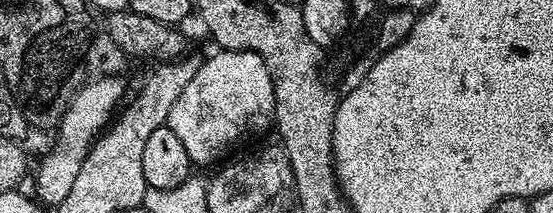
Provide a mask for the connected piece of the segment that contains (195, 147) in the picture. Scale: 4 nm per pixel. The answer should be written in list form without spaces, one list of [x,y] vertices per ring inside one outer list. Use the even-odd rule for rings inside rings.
[[[222,49],[215,57],[207,56],[196,75],[192,75],[192,83],[184,87],[184,95],[180,95],[180,99],[176,99],[176,107],[172,107],[168,124],[172,131],[176,131],[180,143],[184,143],[184,151],[188,151],[190,162],[198,166],[210,165],[218,160],[221,162],[227,156],[225,153],[237,141],[271,128],[273,120],[274,80],[271,79],[262,56],[259,53],[251,53],[248,49]]]

